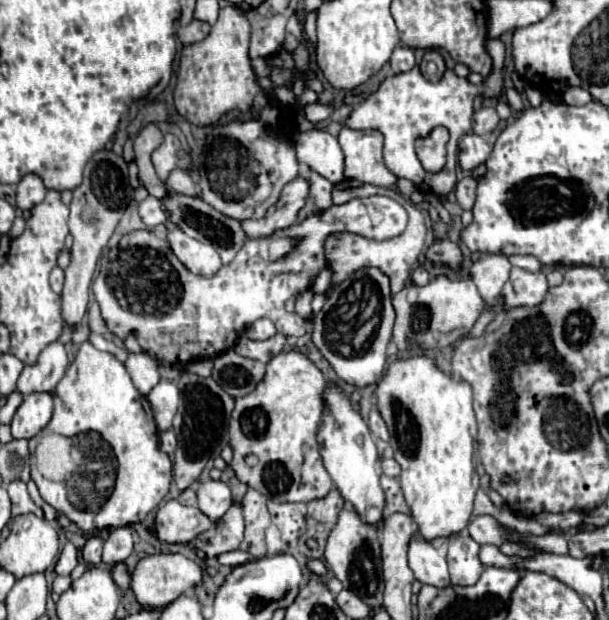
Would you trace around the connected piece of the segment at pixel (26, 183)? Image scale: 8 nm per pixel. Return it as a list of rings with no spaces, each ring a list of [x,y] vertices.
[[[27,174],[19,184],[17,184],[17,206],[21,210],[31,210],[33,206],[41,204],[45,198],[45,184],[37,174]]]

